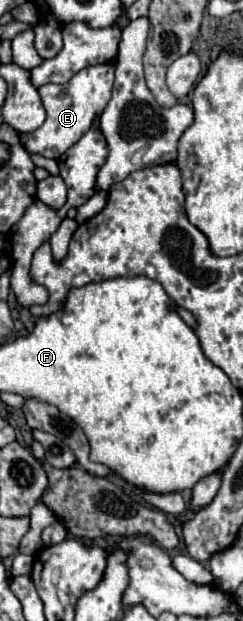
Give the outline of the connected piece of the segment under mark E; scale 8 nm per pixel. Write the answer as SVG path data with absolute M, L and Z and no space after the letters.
M113 63L95 65L95 67L87 67L87 69L79 71L71 81L67 81L63 85L49 83L49 85L39 87L39 95L43 99L47 119L39 129L21 135L23 147L29 153L59 159L73 143L79 141L79 137L91 127L95 115L101 113L105 109L105 105L109 103L111 89L113 89L113 71L115 71Z

